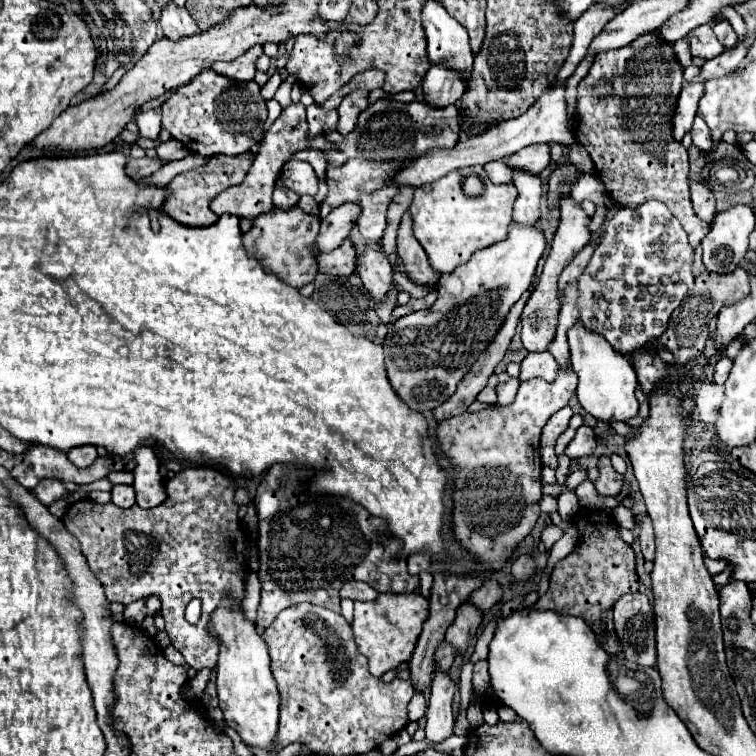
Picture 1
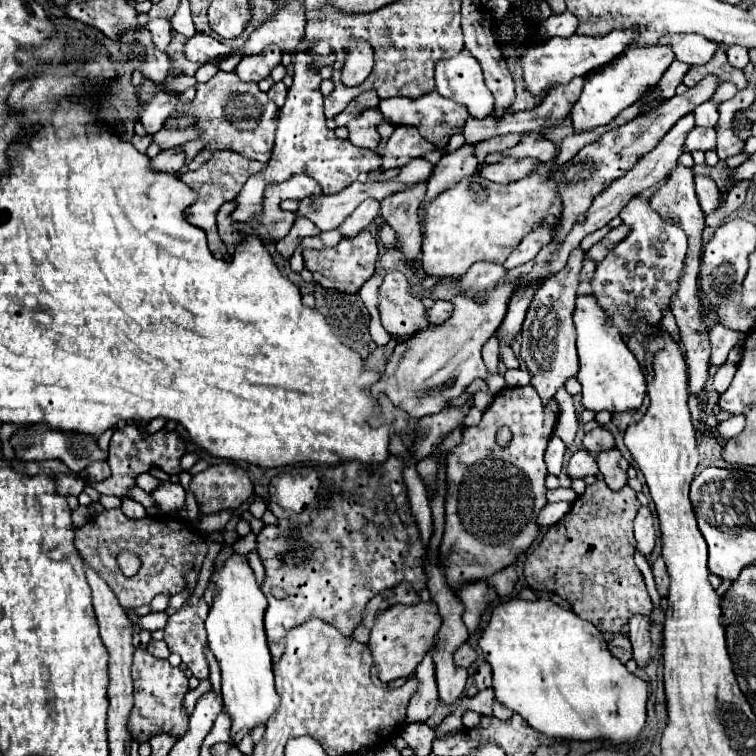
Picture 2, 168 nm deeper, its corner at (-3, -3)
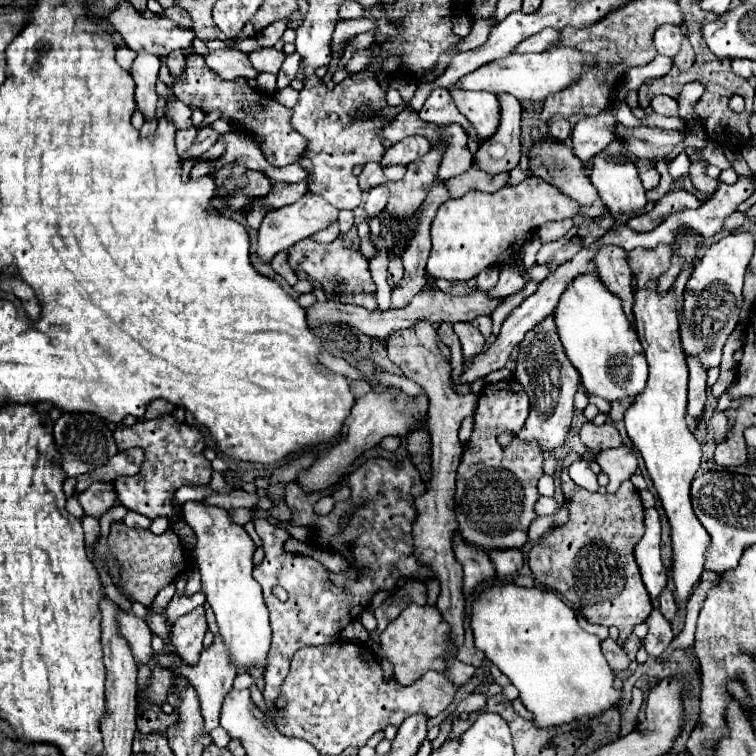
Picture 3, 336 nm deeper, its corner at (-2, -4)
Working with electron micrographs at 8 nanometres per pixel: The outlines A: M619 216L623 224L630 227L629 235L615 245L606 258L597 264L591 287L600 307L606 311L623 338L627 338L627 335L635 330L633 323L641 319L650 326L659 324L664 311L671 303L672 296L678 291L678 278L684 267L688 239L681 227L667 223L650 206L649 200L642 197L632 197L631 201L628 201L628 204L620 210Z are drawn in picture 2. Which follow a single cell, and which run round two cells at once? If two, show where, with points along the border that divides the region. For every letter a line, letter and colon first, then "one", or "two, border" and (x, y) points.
A: one

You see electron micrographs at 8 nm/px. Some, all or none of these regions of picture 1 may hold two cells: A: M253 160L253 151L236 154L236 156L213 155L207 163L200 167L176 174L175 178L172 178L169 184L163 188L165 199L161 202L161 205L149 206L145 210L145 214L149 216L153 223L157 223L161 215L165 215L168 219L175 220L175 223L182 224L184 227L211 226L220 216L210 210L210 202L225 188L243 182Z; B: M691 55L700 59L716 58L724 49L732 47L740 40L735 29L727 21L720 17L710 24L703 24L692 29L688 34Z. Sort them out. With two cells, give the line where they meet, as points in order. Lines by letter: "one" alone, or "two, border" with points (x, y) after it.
A: one
B: two, border (712, 25), (711, 28), (714, 36), (725, 48)

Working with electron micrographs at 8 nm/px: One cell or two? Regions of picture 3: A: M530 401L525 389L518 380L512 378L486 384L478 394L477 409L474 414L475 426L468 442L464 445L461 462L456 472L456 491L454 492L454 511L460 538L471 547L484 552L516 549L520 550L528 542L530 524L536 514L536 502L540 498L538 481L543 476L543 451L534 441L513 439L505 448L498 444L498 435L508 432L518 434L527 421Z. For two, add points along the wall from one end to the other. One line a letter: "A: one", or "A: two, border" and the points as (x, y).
A: one

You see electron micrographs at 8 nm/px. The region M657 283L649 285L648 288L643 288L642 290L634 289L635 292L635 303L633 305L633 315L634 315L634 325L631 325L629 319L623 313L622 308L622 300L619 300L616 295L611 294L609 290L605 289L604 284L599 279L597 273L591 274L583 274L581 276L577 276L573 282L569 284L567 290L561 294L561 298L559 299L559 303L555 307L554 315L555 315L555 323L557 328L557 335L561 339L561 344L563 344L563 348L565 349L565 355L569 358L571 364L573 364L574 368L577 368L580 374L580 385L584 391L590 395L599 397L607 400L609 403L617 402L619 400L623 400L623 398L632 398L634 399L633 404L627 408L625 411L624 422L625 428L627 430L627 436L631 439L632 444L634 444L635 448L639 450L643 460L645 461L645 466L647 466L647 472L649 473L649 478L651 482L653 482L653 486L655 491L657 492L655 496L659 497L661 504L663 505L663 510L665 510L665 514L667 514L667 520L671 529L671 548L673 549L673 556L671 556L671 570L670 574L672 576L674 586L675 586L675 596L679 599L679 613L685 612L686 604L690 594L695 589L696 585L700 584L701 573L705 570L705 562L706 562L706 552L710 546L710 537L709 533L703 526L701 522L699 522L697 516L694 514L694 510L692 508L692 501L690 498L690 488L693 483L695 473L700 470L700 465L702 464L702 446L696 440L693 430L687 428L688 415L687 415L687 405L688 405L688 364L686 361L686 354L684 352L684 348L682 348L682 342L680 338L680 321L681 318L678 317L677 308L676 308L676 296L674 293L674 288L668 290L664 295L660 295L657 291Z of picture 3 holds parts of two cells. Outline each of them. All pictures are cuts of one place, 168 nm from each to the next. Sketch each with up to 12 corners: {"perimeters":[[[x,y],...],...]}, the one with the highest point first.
{"perimeters":[[[577,276],[554,315],[588,395],[643,392],[648,366],[622,300]],[[674,288],[634,289],[648,366],[625,411],[671,529],[679,613],[709,533],[690,488],[702,446],[687,428],[688,364]]]}

